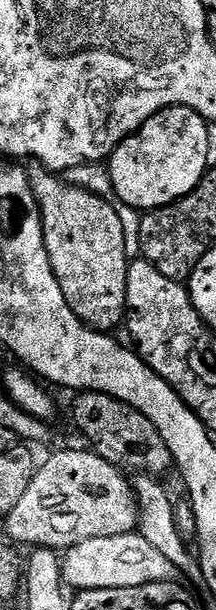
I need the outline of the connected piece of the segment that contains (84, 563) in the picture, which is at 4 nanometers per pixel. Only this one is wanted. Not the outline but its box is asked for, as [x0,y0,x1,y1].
[62,534,177,591]

